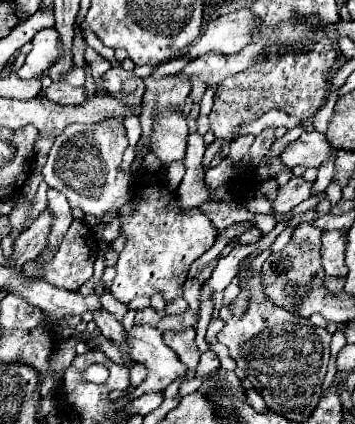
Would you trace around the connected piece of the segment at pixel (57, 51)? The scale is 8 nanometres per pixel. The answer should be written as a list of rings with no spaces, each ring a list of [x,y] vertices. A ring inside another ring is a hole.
[[[55,27],[49,29],[41,29],[35,37],[33,37],[33,49],[25,59],[25,65],[17,71],[17,75],[21,79],[31,79],[39,73],[45,73],[51,65],[55,65],[61,59],[61,41],[59,41],[59,33]]]

